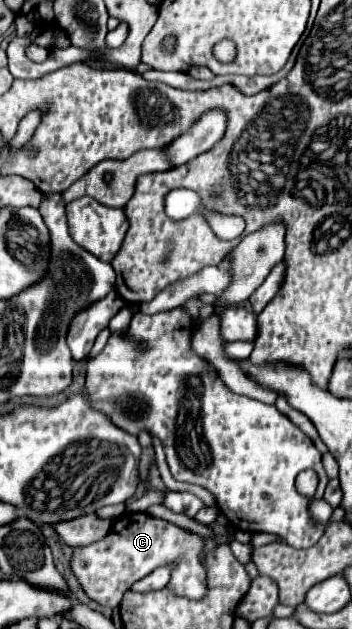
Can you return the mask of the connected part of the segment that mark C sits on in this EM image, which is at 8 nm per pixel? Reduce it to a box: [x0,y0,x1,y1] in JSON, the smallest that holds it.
[71,512,207,608]

